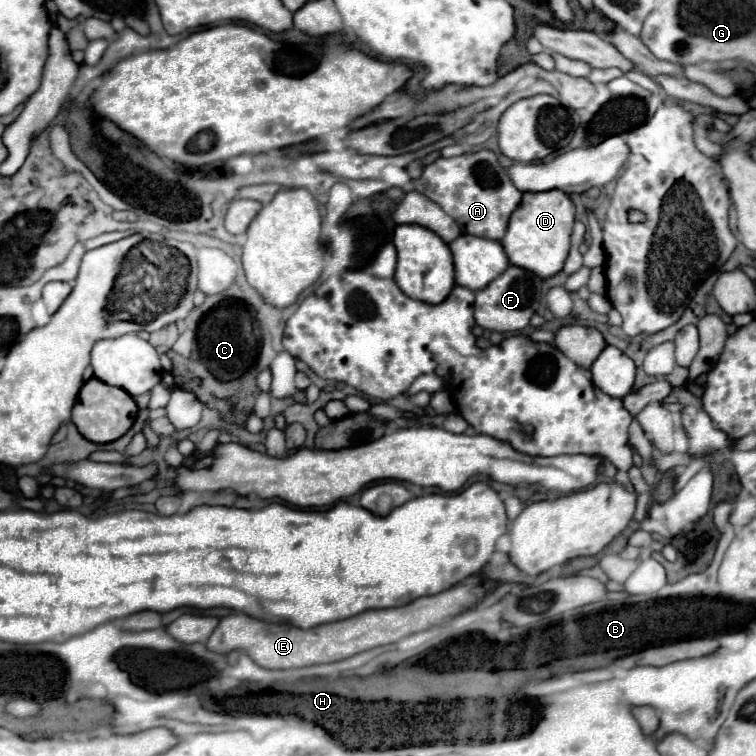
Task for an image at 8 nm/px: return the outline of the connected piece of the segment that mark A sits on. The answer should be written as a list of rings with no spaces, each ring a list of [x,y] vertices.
[[[490,150],[468,152],[454,158],[438,158],[424,168],[416,190],[442,206],[442,210],[446,210],[446,214],[450,214],[450,218],[454,218],[466,234],[496,242],[504,238],[510,214],[522,202],[522,192],[512,184],[506,168],[498,164],[496,154]]]

